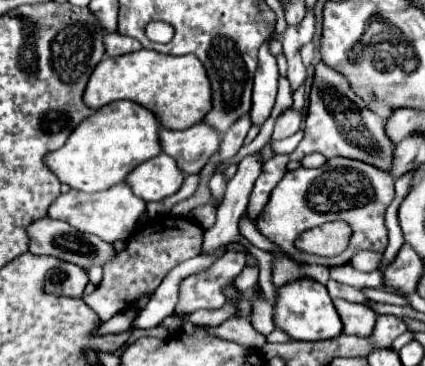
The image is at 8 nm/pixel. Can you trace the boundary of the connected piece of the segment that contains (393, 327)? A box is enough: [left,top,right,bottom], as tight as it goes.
[371,314,407,348]

